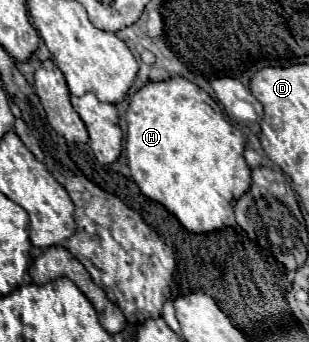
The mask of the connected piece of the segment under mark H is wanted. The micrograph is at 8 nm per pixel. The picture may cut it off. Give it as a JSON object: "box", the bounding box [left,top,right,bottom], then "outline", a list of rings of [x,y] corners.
{"box":[126,77,250,233],"outline":[[[184,77],[150,81],[130,97],[126,123],[128,167],[146,197],[162,203],[192,233],[208,233],[234,225],[234,203],[250,185],[250,167],[242,157],[244,135],[232,127],[218,103],[204,89]]]}

